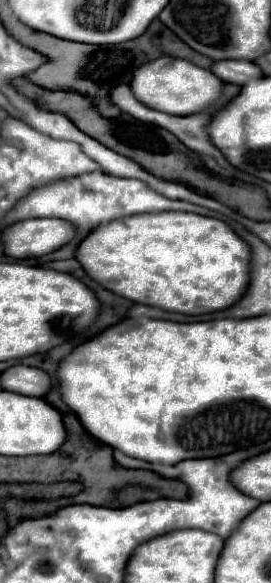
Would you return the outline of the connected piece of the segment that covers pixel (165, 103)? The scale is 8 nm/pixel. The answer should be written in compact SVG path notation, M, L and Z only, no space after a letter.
M159 57L155 61L149 61L141 65L129 83L133 95L137 95L137 101L145 103L147 107L153 107L157 111L165 111L169 115L191 115L207 109L213 99L221 95L223 81L217 79L209 69L201 69L185 59L175 57Z

